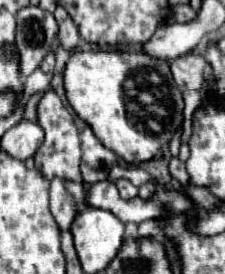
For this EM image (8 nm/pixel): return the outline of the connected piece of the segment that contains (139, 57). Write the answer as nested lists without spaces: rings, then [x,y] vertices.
[[[89,50],[89,52],[73,52],[65,64],[63,72],[65,94],[75,110],[75,114],[91,126],[95,136],[113,150],[121,160],[129,164],[141,164],[159,154],[159,148],[165,146],[175,130],[183,122],[183,96],[177,88],[169,62],[161,58],[153,58],[143,50],[137,52],[115,52],[115,50]]]

